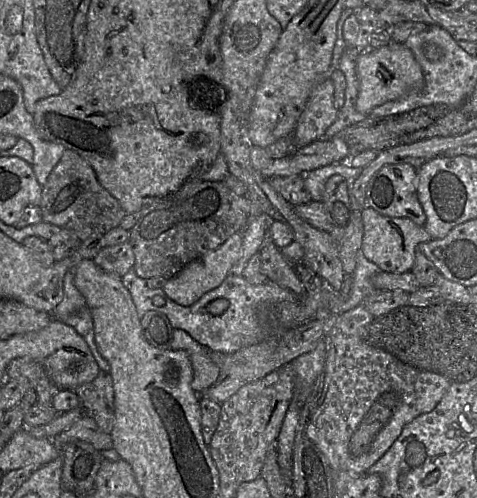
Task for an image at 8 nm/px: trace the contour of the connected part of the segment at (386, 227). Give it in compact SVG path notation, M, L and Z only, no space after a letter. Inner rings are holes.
M367 206L362 210L362 220L364 234L360 252L384 272L410 271L416 259L417 245L432 239L424 226L416 224L411 219L385 216Z

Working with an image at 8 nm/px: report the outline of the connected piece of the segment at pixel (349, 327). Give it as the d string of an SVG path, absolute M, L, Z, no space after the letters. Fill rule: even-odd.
M358 305L338 316L328 334L329 347L336 350L335 370L323 402L306 426L306 436L324 454L332 471L353 475L367 473L391 447L403 427L417 416L432 411L452 383L439 373L413 367L385 350L365 344L360 338L361 329L373 318L370 312Z

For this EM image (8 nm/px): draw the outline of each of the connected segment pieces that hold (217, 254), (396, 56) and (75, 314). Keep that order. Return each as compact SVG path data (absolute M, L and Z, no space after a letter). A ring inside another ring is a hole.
M242 233L230 236L220 247L189 263L163 287L167 296L181 306L191 306L205 293L217 288L229 275L231 267L240 259L243 245Z
M392 41L381 48L361 52L356 60L356 74L359 83L356 109L363 115L368 115L375 107L424 86L422 68L413 52L403 43Z
M69 269L63 278L63 298L49 313L51 320L72 327L86 341L100 370L110 372L109 363L99 353L94 336L94 324L85 298L74 285L76 269Z

